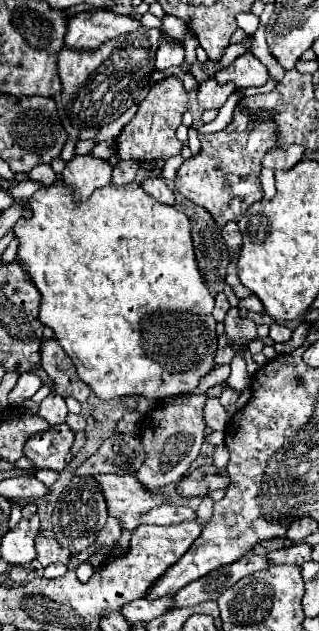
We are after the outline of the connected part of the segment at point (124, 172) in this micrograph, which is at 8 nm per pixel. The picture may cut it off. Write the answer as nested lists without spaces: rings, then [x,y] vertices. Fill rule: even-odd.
[[[118,161],[116,167],[114,167],[114,173],[112,173],[112,183],[114,183],[114,185],[132,183],[134,177],[136,177],[138,167],[140,167],[140,165],[138,165],[136,161]]]

